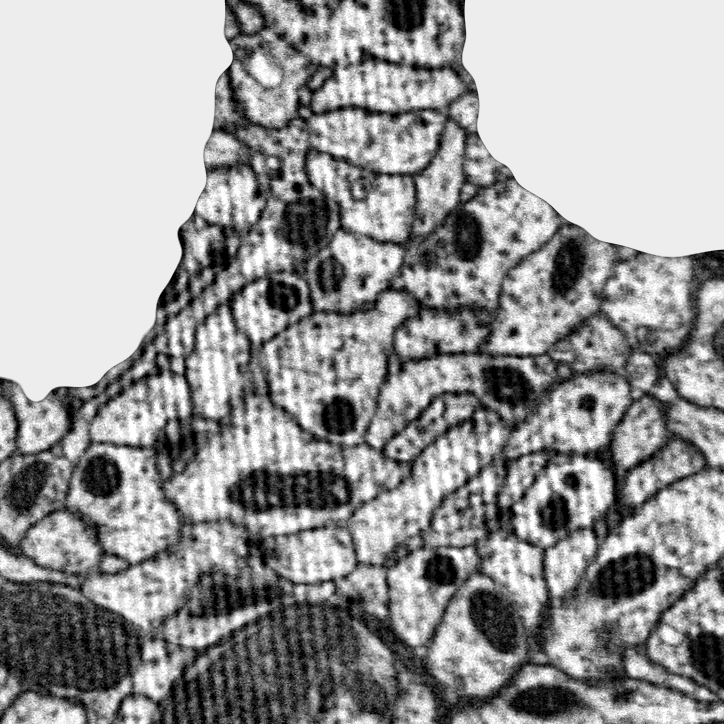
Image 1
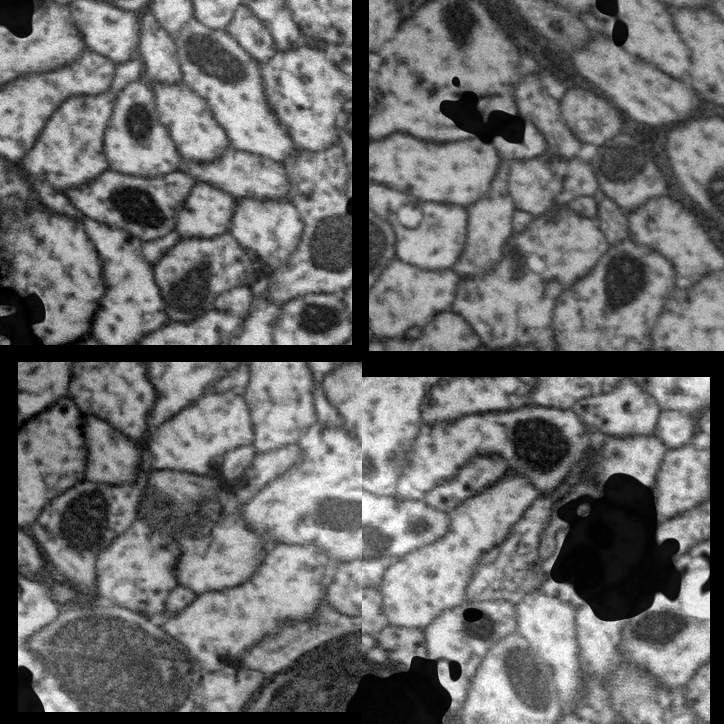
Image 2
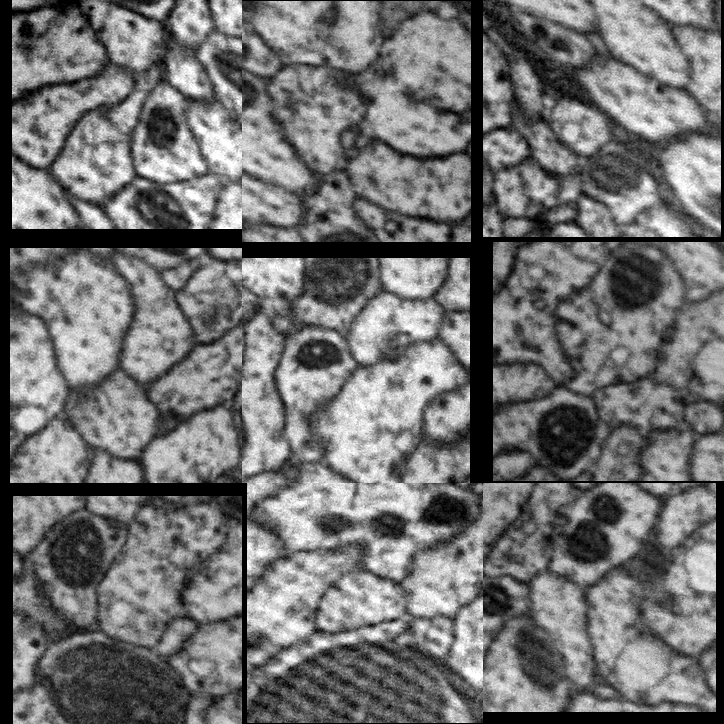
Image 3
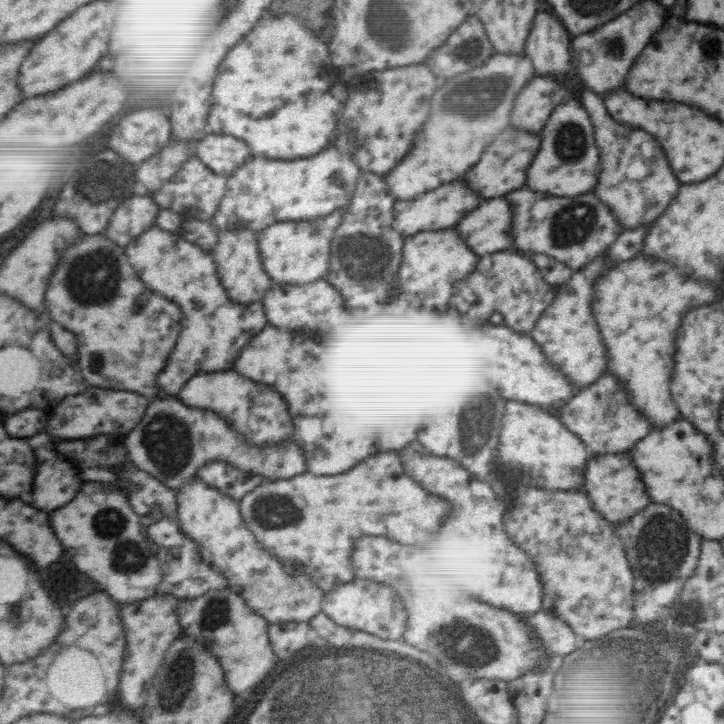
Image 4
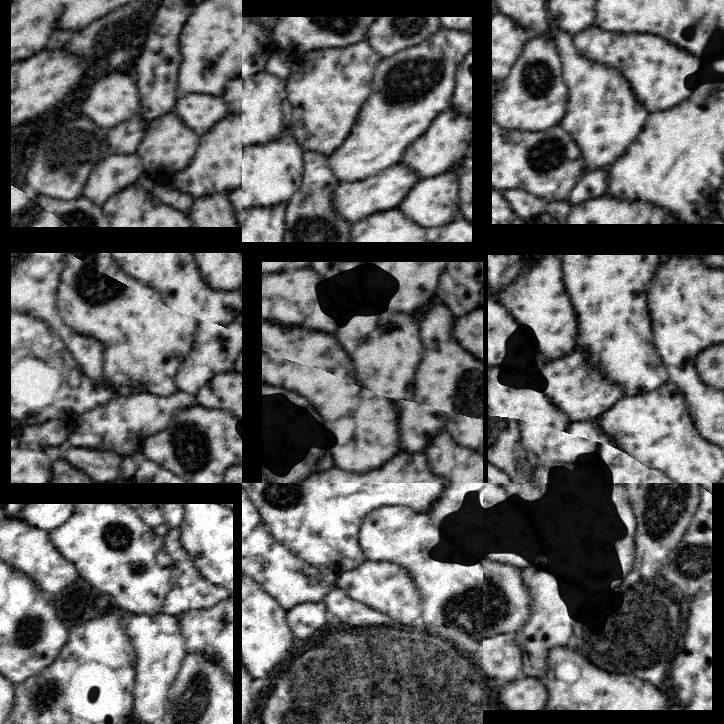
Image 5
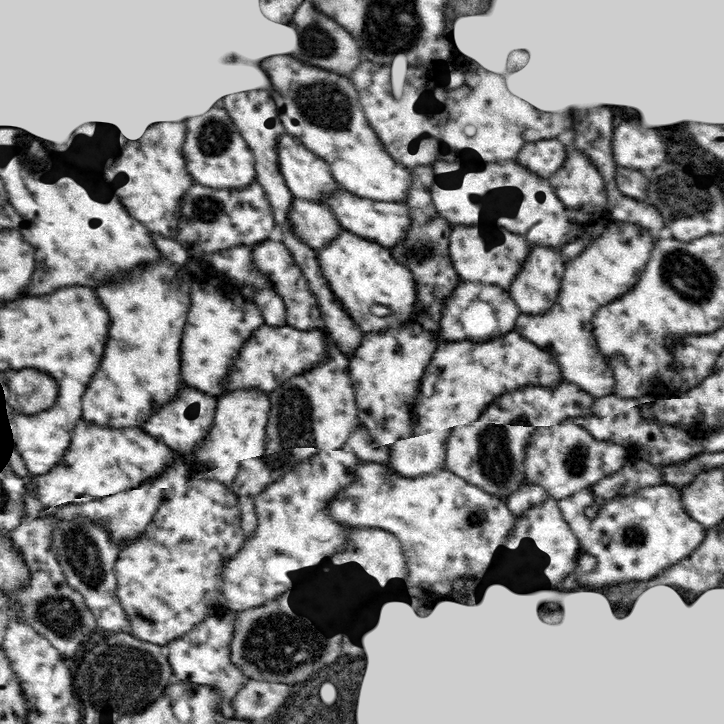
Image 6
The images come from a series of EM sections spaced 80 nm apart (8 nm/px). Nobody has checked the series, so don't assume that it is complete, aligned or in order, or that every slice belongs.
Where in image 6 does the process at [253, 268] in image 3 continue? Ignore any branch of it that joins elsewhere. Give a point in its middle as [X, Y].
[358, 272]

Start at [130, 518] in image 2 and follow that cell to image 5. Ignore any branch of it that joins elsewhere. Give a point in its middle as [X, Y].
[666, 494]

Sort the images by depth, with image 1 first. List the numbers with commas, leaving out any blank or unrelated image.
1, 2, 3, 4, 5, 6

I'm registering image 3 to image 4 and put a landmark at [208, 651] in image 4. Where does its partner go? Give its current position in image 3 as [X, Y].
[507, 639]

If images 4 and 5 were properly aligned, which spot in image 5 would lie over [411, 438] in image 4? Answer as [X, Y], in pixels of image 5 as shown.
[442, 430]

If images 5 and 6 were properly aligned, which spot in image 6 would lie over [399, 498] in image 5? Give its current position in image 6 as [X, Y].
[359, 523]

